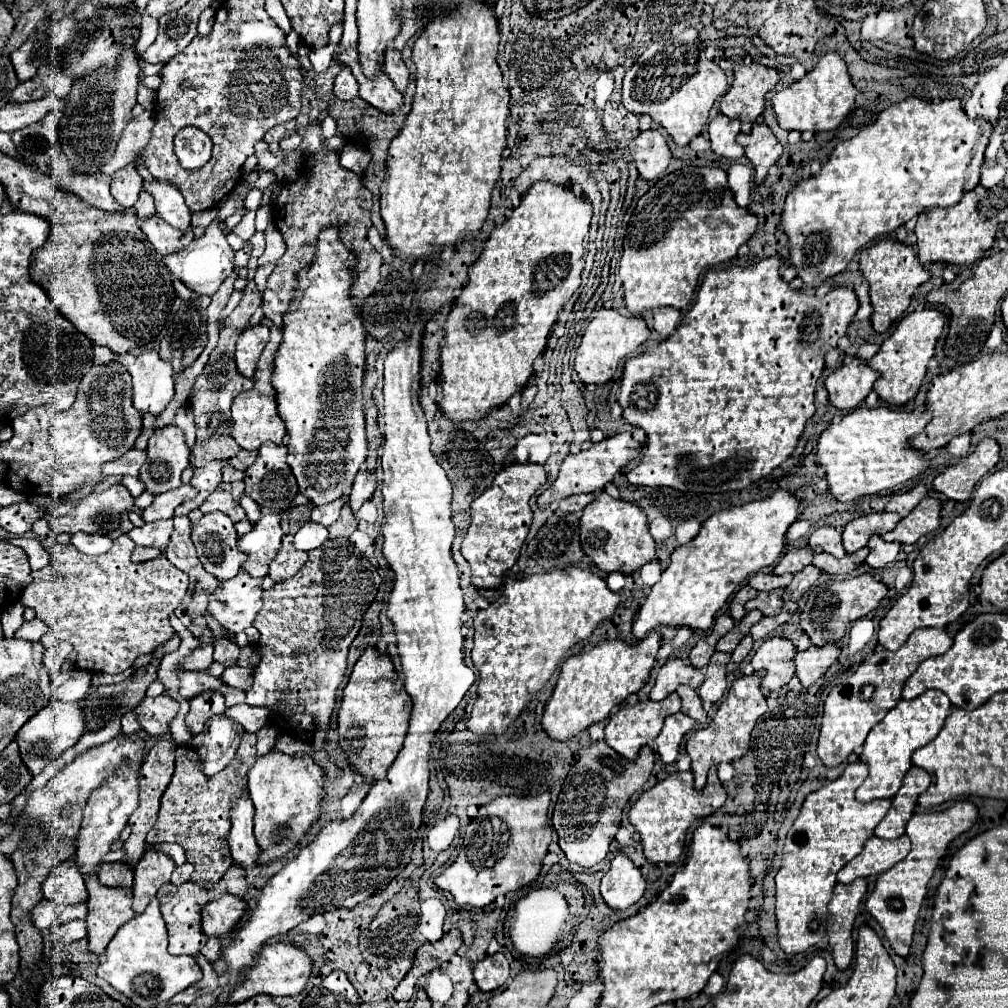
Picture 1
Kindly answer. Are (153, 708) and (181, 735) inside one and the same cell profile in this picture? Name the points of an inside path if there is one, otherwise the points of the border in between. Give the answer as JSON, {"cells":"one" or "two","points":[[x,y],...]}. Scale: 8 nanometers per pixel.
{"cells":"two","points":[[168,735],[170,721],[173,721],[173,718],[176,716],[176,713],[179,709],[178,702],[176,701]]}

